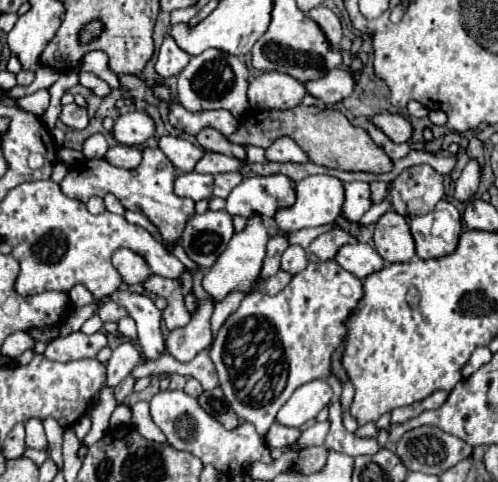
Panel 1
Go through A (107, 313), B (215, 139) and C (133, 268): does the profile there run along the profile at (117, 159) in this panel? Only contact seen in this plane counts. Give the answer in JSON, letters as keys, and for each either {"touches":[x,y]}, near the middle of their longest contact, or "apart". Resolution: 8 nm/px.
{"A":"apart","B":"apart","C":"apart"}

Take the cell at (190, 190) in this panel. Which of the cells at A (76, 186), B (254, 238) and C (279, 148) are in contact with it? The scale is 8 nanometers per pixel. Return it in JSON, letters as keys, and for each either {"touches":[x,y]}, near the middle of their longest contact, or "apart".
{"A":{"touches":[180,195]},"B":"apart","C":"apart"}

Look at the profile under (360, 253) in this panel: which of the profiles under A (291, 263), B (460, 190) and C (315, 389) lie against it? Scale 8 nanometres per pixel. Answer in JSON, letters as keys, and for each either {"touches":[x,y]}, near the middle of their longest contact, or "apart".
{"A":"apart","B":"apart","C":"apart"}

